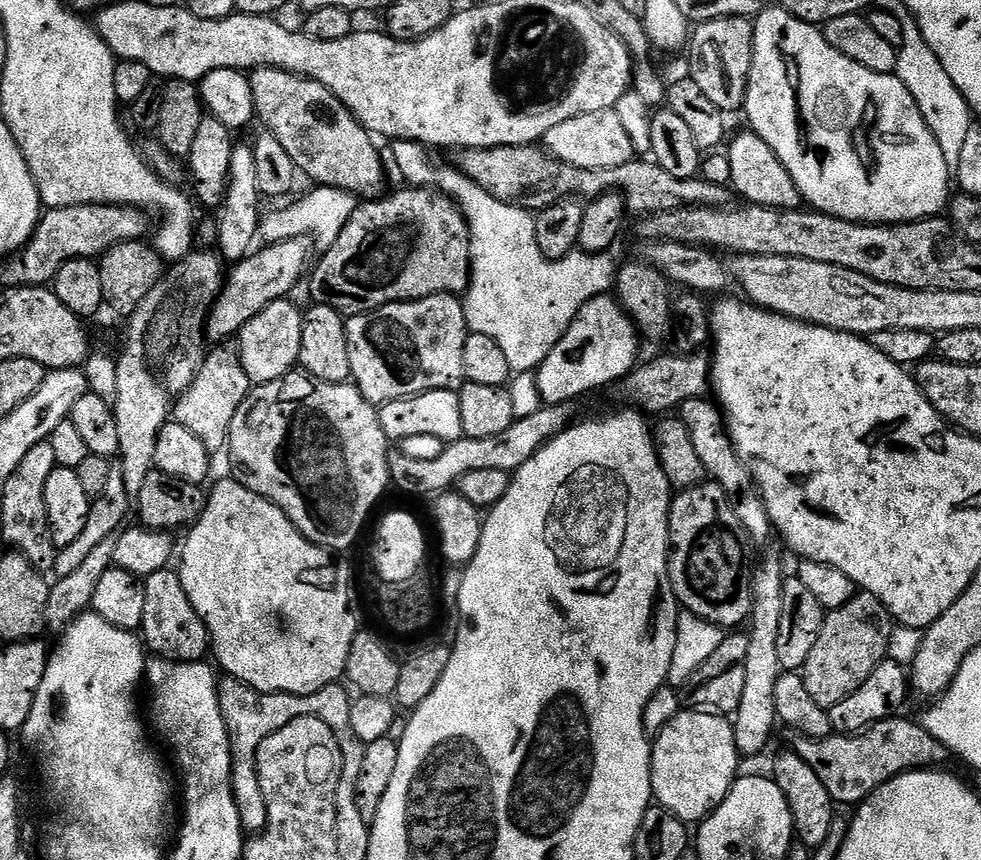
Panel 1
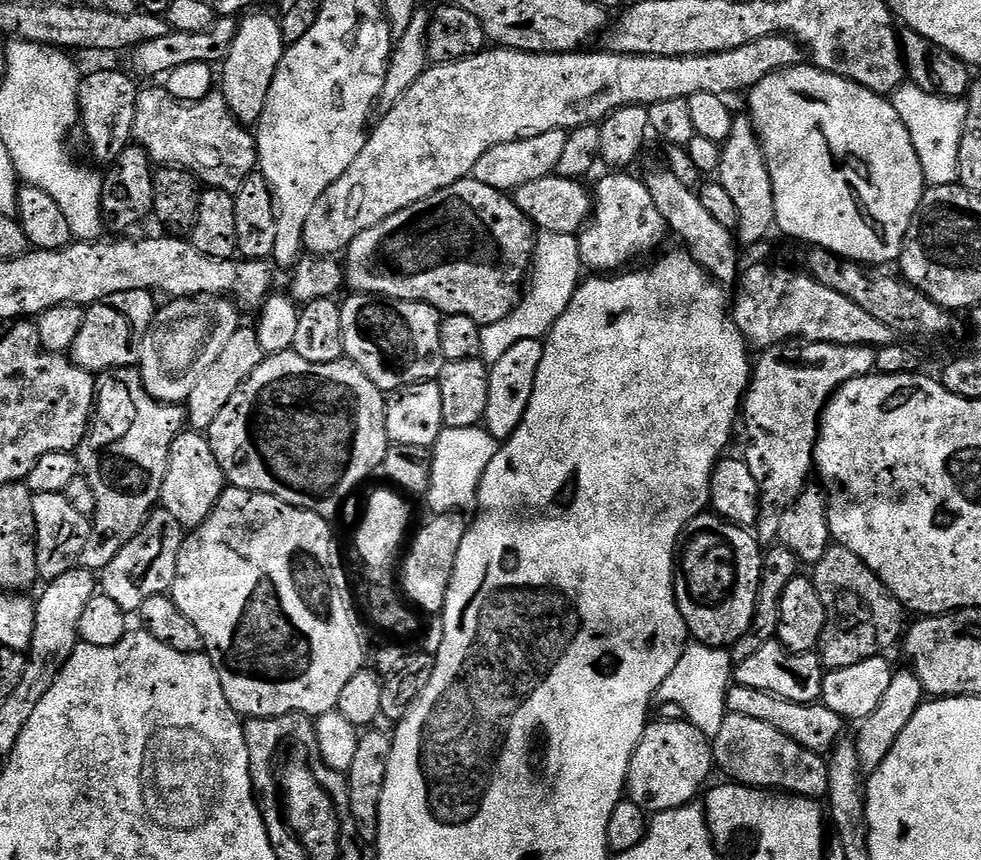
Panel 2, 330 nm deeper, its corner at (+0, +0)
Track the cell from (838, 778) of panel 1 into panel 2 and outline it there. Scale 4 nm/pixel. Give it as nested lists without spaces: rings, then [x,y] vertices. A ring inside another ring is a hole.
[[[734,684],[729,687],[727,694],[727,711],[744,717],[763,720],[774,724],[784,735],[800,746],[819,754],[833,749],[846,728],[846,721],[822,702],[813,705],[788,704],[767,692],[755,692],[750,687]],[[844,728],[844,729],[843,729]]]

